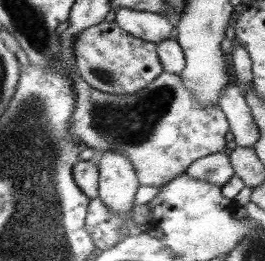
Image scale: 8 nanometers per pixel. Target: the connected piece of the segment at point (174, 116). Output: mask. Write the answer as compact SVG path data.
M77 71L72 73L72 81L76 89L76 110L70 118L69 133L76 136L84 148L87 146L97 151L122 153L132 163L140 185L162 187L185 172L196 160L210 154L223 153L226 149L225 136L229 131L229 123L224 112L214 105L202 107L184 87L181 75L163 71L152 84L146 86L146 89L128 96L116 96L94 90L80 78Z

